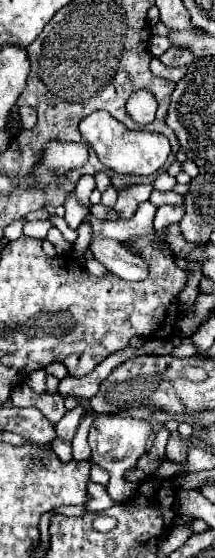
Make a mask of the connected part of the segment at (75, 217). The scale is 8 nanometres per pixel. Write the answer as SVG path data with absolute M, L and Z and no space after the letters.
M71 193L71 197L65 201L65 209L67 209L67 213L65 213L65 221L67 221L67 225L69 225L71 229L77 229L79 223L85 219L87 209L81 207L81 205L77 203L75 193Z

